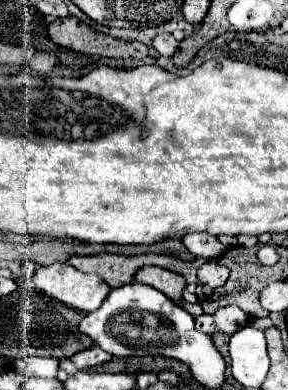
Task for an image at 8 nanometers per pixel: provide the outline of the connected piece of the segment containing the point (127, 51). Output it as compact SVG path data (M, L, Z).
M75 16L57 18L49 24L49 38L75 52L97 54L97 56L115 56L115 58L145 58L147 46L143 42L117 40L107 34L93 30L89 24L81 22Z

